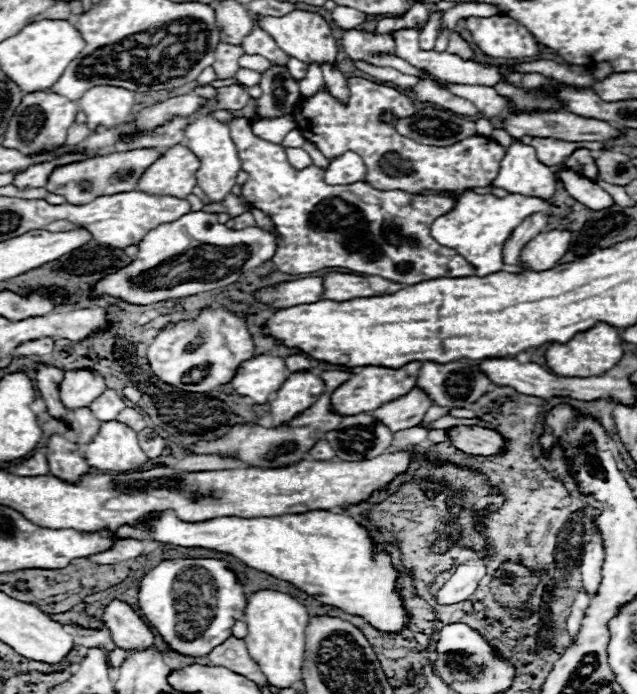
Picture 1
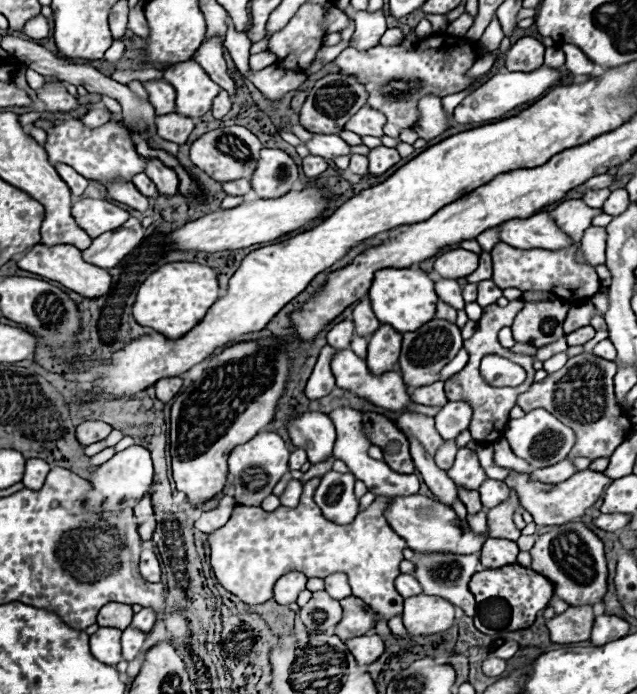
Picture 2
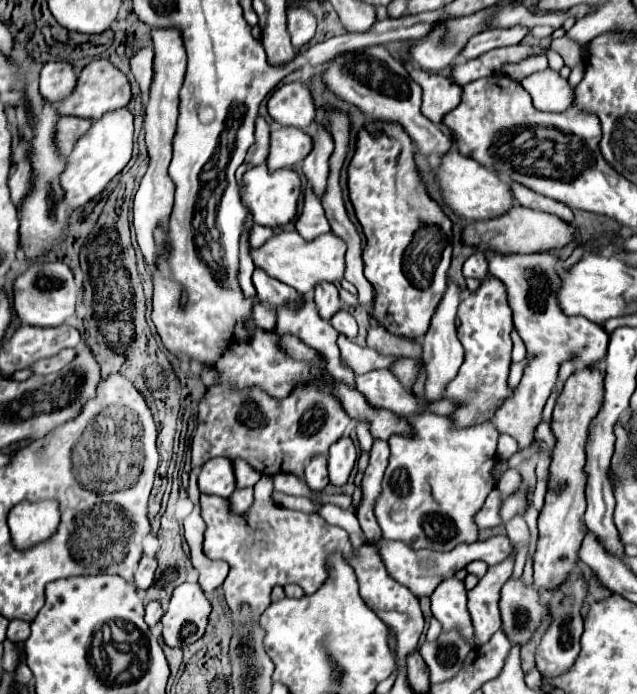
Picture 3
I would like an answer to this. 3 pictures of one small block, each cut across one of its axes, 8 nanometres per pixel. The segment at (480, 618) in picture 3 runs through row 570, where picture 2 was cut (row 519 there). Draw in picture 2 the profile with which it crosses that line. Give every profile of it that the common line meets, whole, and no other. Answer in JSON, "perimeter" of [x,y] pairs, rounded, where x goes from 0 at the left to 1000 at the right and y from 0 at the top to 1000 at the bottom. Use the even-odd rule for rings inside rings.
{"perimeter":[[[804,709],[797,723],[791,723],[788,729],[763,735],[763,744],[766,744],[766,772],[769,775],[776,772],[776,775],[801,775],[801,778],[807,778],[807,775],[816,772],[816,764],[804,752],[804,741],[807,741],[810,732],[813,732],[813,720],[810,720],[810,715]]]}

